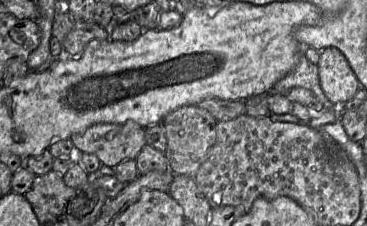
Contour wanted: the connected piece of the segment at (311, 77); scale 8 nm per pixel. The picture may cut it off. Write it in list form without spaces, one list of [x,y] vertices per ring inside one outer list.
[[[303,52],[295,68],[279,80],[268,93],[286,95],[291,89],[296,87],[303,87],[312,91],[314,97],[318,99],[325,108],[333,108],[334,104],[327,99],[320,86],[317,65],[311,63],[304,56]]]

